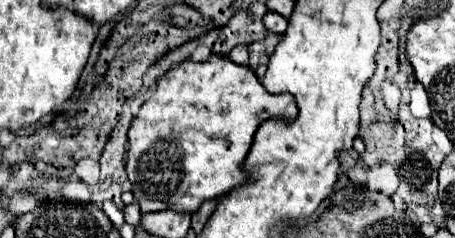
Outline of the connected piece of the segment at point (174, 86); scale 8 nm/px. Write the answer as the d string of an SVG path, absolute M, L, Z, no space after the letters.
M211 54L205 62L191 58L171 68L155 88L155 94L141 106L129 128L127 174L141 212L177 210L193 214L205 200L215 200L233 190L245 178L243 162L249 154L257 128L269 118L293 120L297 104L291 94L269 94L249 66L231 62L227 56Z

